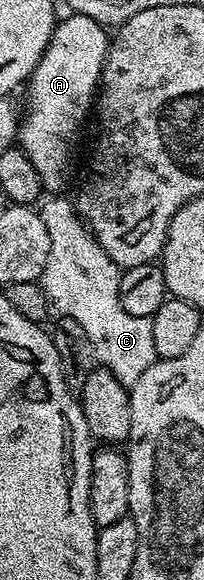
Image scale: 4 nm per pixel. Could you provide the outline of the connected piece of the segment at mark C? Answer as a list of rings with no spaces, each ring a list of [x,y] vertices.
[[[66,197],[47,198],[40,207],[50,242],[48,265],[44,265],[40,280],[41,289],[59,316],[76,321],[76,325],[88,333],[88,341],[92,341],[94,346],[95,360],[129,389],[140,381],[144,369],[158,359],[152,341],[152,318],[141,319],[124,313],[124,305],[120,305],[122,276],[119,267],[95,241],[94,234],[78,214],[77,206],[62,198]]]

